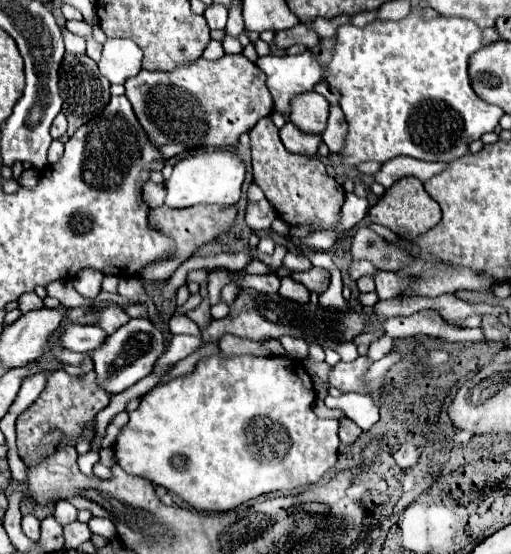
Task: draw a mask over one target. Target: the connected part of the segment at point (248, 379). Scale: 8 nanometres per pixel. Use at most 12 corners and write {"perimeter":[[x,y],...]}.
{"perimeter":[[288,356],[200,358],[124,472],[200,512],[318,482],[338,420]]}

